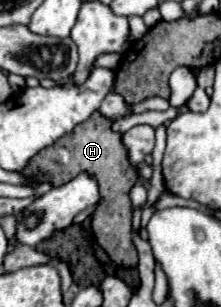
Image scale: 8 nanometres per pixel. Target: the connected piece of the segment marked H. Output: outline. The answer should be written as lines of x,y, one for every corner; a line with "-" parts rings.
94,112
84,124
78,124
68,136
60,138
56,144
32,156
20,174
32,178
36,184
50,182
52,188
58,188
74,180
80,172
88,172
100,188
100,202
92,214
92,230
96,242
104,248
112,262
124,268
136,268
138,252
132,244
132,204
128,192
138,182
138,172
128,162
124,146
120,144
120,134
112,132
110,126
112,120
100,116
100,112

